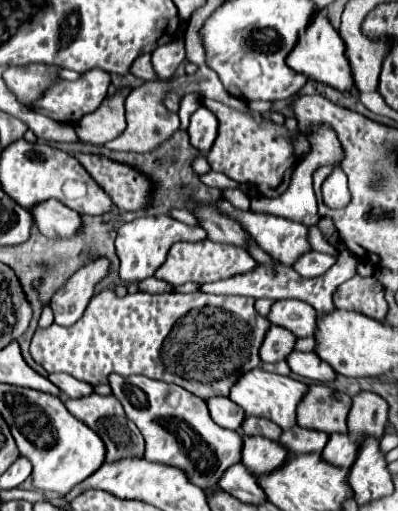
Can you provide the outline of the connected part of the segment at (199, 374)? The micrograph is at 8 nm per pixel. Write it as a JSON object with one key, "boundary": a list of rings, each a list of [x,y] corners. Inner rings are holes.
{"boundary":[[[101,289],[91,297],[91,303],[87,307],[87,313],[71,325],[71,327],[59,327],[51,325],[47,329],[37,329],[29,353],[47,373],[69,373],[79,381],[85,381],[89,385],[107,383],[109,373],[119,375],[145,375],[149,379],[159,379],[165,383],[175,383],[189,393],[207,399],[215,395],[229,395],[229,389],[235,385],[235,381],[259,367],[259,347],[263,343],[263,337],[271,323],[261,317],[255,307],[253,297],[233,297],[233,295],[205,295],[205,293],[143,293],[137,291],[133,295],[117,297],[111,289]],[[195,311],[195,327],[179,327],[179,319]]]}

